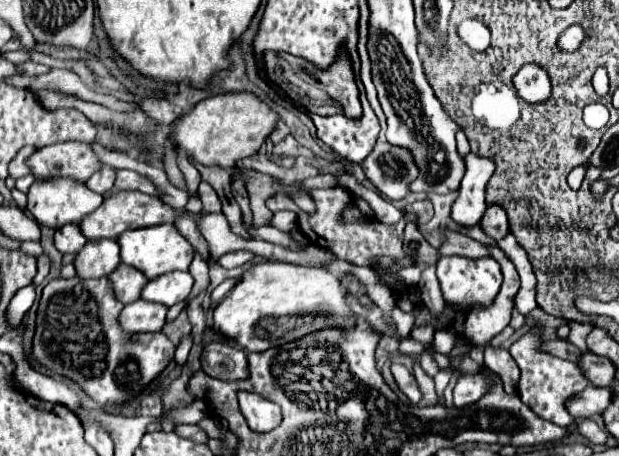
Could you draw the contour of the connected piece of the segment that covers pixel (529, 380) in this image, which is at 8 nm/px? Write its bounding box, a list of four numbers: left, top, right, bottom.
[510,325,590,427]

